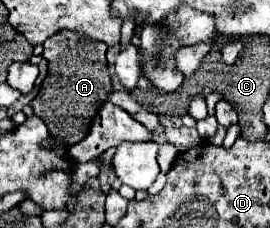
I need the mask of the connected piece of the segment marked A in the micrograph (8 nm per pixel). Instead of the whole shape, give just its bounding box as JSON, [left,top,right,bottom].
[31,30,113,146]

